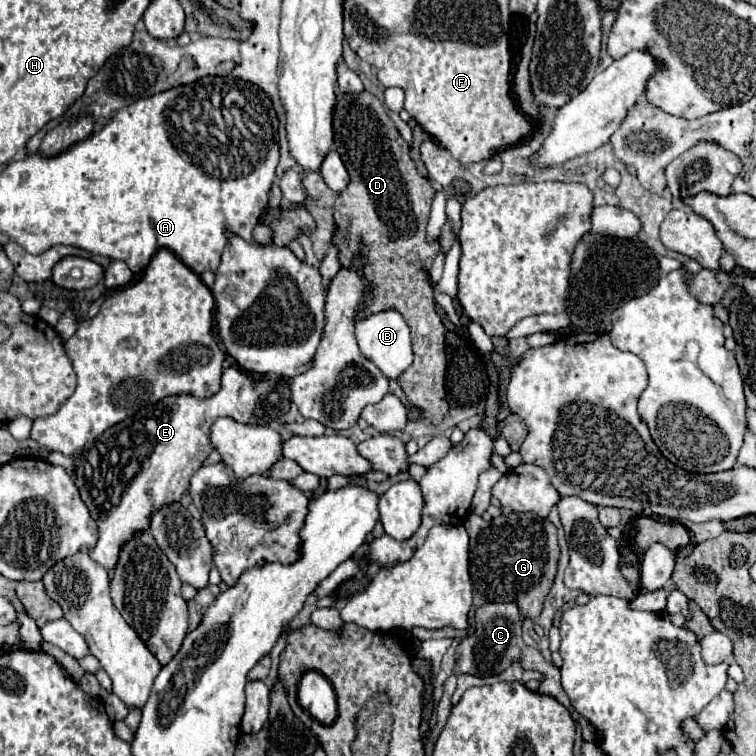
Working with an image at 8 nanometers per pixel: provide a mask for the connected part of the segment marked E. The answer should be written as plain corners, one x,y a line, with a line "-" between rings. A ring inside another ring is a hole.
231,366
227,370
223,370
223,378
221,378
221,390
205,400
197,400
195,396
167,396
163,400
159,400
153,406
147,406
143,410
139,410
135,416
111,426
107,432
103,432
101,438
101,492
85,492
87,488
81,488
81,500
87,504
93,520
97,522
97,532
99,532
99,540
97,544
89,550
89,556
103,564
103,568
113,570
117,560
119,560
119,552
123,548
123,544
127,540
131,540
131,536
135,536
135,532
143,532
149,528
149,520
151,516
171,504
171,502
179,502
183,492
189,490
189,480
191,476
201,468
203,460
213,452
213,444
209,442
209,428
215,422
215,418
219,416
229,416
237,422
243,424
269,424
273,420
281,418
281,406
283,406
283,414
289,410
289,382
285,378
279,376
271,376
267,380
251,380
247,374
243,374
243,370
-
109,442
117,442
117,484
105,484
107,478
107,468
111,466
111,458
109,458

